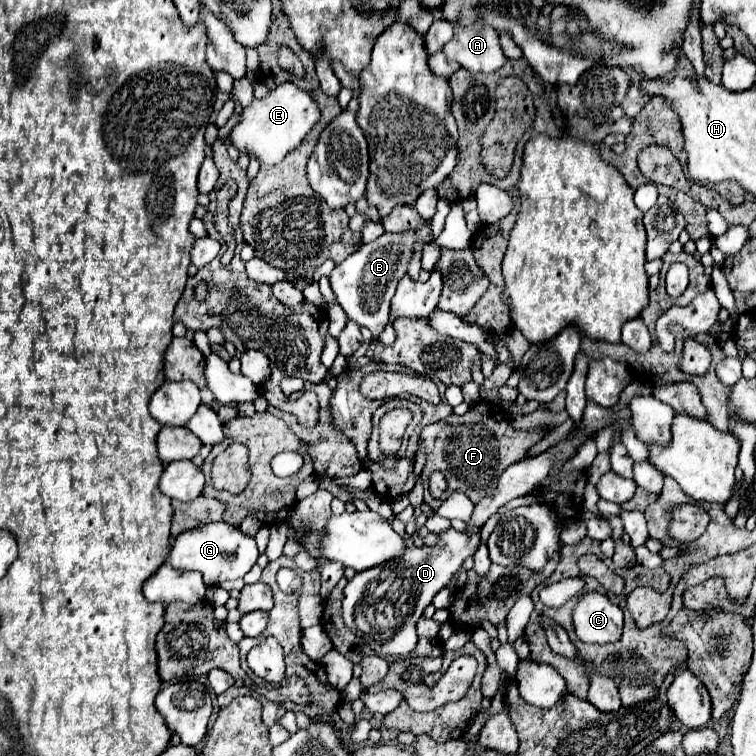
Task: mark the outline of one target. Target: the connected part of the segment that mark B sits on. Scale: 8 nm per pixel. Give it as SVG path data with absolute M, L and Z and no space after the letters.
M424 225L418 231L384 233L376 241L364 243L356 253L352 253L350 257L346 257L328 275L328 281L330 281L330 287L332 287L334 295L336 295L336 299L338 299L338 305L346 311L346 315L354 323L358 323L362 327L368 327L372 331L374 339L388 325L390 301L392 301L392 297L396 293L398 281L408 271L408 261L412 257L414 241L420 237L420 239L428 239L428 243L430 243L430 241L434 241L430 237L430 233L432 233L430 225Z

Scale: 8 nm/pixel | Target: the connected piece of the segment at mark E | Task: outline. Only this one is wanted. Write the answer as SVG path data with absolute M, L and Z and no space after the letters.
M284 83L272 89L264 99L254 99L240 113L238 123L230 131L230 143L240 153L254 155L262 167L272 167L300 145L300 141L316 125L318 119L320 109L310 97L310 91L302 91L292 83Z

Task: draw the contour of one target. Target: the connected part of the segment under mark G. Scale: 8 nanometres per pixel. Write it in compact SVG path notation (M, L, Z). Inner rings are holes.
M218 521L218 523L208 523L208 525L202 525L202 527L196 527L192 531L184 531L182 535L178 535L176 543L172 543L168 561L176 569L200 571L204 575L204 583L214 585L226 579L242 579L256 565L258 555L260 551L256 547L254 537L248 537L236 525Z

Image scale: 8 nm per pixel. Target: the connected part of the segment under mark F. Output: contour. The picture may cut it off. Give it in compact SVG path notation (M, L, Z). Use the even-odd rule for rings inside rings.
M480 401L478 405L472 405L470 411L462 417L450 415L438 423L426 425L420 433L420 445L426 453L426 463L422 469L422 485L424 485L424 503L432 509L440 507L440 499L434 499L428 491L428 477L432 471L442 471L448 487L452 491L462 491L468 495L472 503L478 503L484 495L484 489L496 487L498 477L502 471L526 457L526 451L538 443L544 437L540 429L528 429L528 431L516 431L512 429L512 423L506 413L492 415L490 403Z

